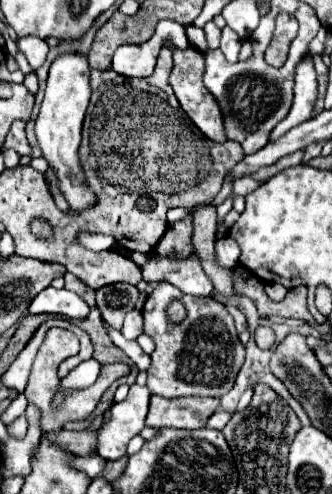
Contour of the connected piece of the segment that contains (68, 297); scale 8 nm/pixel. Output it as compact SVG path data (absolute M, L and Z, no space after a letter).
M49 286L43 292L39 292L29 306L29 314L43 314L43 312L77 320L77 318L89 316L89 306L85 304L85 300L81 296L77 296L73 292L69 292L65 288L55 290Z

